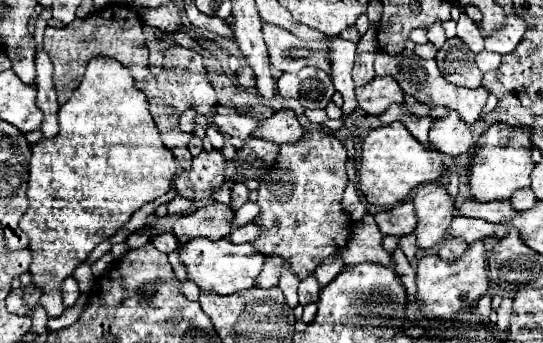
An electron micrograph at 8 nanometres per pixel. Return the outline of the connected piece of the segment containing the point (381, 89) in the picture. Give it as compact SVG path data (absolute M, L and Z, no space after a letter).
M374 78L364 86L364 90L362 86L356 88L356 100L364 112L380 116L386 110L386 106L380 104L400 104L398 100L402 100L402 90L398 90L396 80L392 78Z

